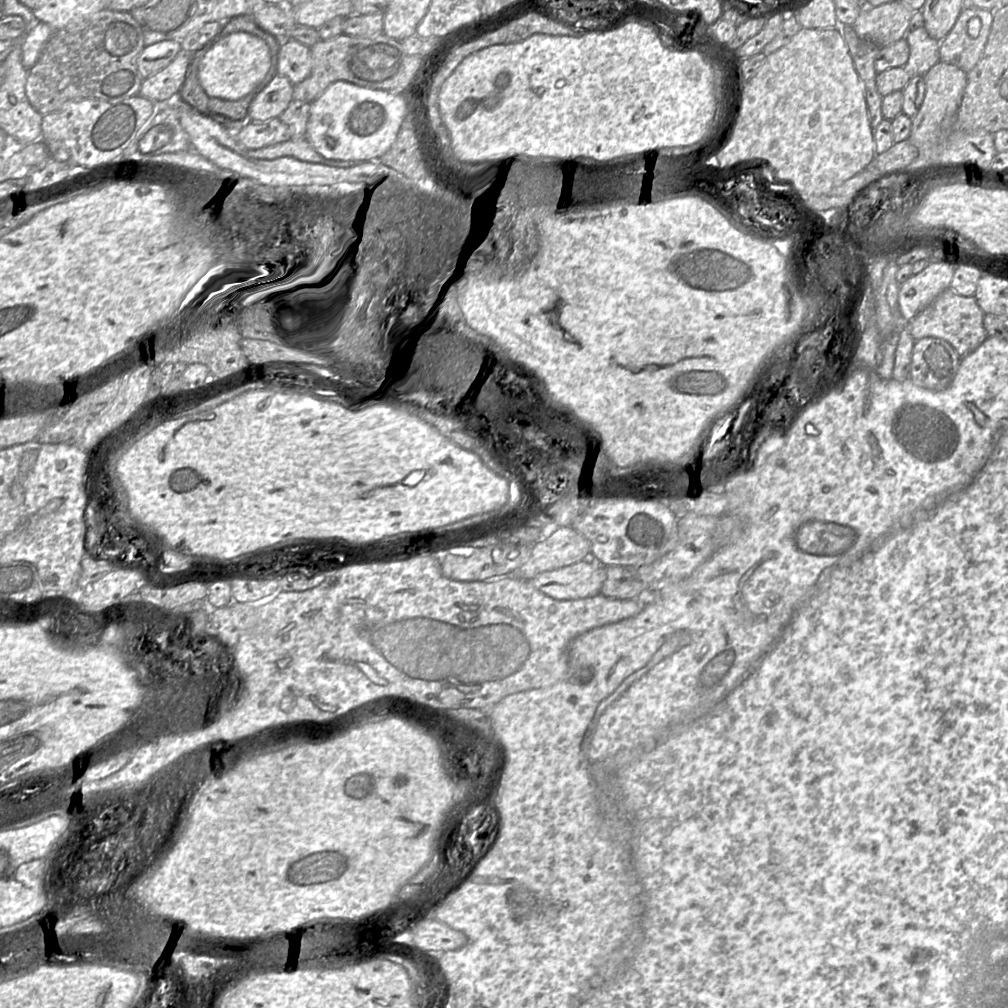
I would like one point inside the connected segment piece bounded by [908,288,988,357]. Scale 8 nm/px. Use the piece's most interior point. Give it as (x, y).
(957, 319)

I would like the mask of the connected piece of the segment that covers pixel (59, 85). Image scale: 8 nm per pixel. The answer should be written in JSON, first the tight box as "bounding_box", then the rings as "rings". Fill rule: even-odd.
{"bounding_box":[26,9,145,115],"rings":[[[104,9],[84,21],[70,23],[55,30],[36,64],[28,70],[26,96],[41,115],[57,111],[71,99],[100,99],[120,102],[139,94],[143,78],[137,67],[137,58],[145,47],[143,34],[137,21],[128,11]]]}

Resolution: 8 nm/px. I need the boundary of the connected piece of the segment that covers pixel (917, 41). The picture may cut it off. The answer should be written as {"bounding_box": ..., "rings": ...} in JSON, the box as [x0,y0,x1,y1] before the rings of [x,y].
{"bounding_box":[903,27,940,78],"rings":[[[924,27],[908,32],[905,39],[909,45],[910,54],[903,68],[910,78],[925,75],[940,61],[940,41],[931,38]]]}

